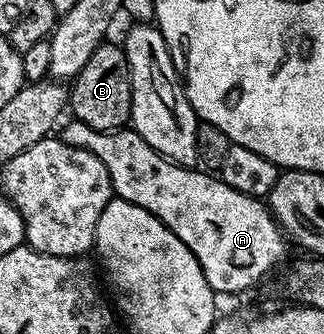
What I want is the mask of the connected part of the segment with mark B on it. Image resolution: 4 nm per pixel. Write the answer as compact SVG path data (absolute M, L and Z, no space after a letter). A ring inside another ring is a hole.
M103 42L84 62L68 88L68 108L73 119L84 122L97 132L117 132L130 124L132 82L126 49L121 43Z

